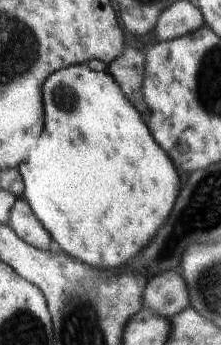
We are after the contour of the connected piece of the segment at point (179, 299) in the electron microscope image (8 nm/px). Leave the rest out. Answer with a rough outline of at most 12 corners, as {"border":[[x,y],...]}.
{"border":[[181,270],[155,276],[144,307],[170,320],[191,305]]}

